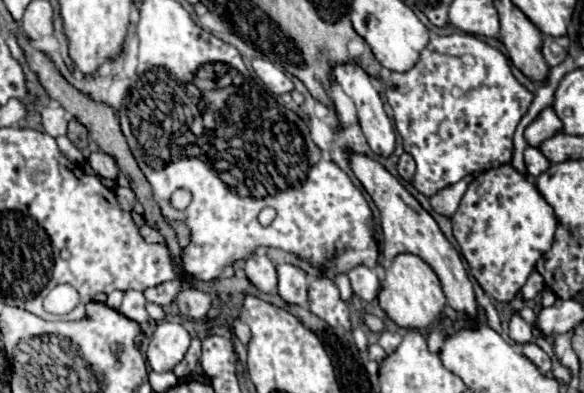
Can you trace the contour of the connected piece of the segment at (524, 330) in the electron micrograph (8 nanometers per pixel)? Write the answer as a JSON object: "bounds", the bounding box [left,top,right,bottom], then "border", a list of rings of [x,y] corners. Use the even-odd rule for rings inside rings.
{"bounds":[510,312,534,344],"border":[[[514,312],[514,316],[510,318],[510,338],[516,344],[528,344],[534,338],[532,336],[532,326],[528,322],[524,322],[518,312]]]}

